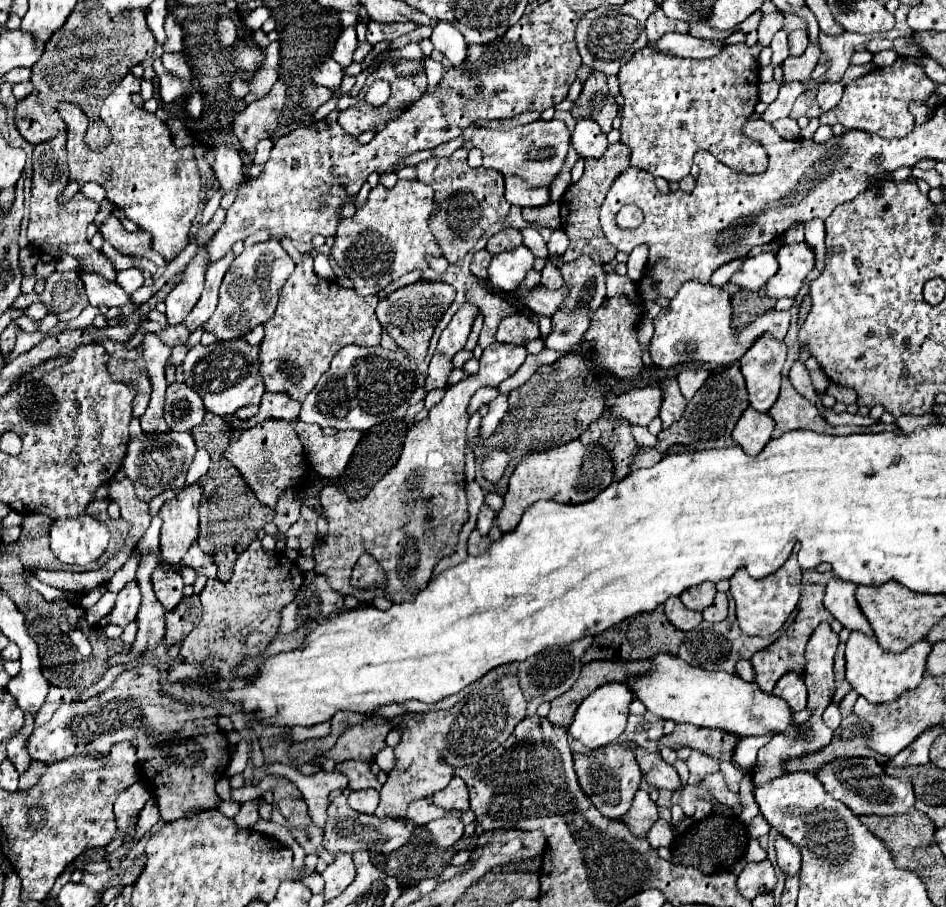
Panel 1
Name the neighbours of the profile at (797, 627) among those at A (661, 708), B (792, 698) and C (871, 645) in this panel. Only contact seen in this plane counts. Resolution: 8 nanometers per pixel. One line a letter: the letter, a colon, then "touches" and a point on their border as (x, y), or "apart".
A: touches (761, 689)
B: touches (782, 676)
C: apart

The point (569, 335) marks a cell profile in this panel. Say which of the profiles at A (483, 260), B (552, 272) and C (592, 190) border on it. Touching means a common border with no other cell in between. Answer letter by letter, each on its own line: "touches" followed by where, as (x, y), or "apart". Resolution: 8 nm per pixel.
A: apart
B: touches (561, 274)
C: touches (583, 255)

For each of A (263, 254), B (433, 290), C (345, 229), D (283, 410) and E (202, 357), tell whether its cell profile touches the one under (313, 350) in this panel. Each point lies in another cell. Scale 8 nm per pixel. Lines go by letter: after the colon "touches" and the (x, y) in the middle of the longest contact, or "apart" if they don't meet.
A: touches (279, 294)
B: touches (376, 315)
C: touches (363, 294)
D: touches (285, 394)
E: touches (259, 368)

